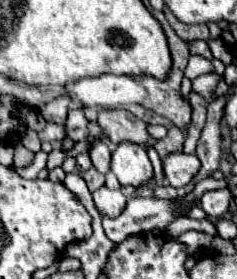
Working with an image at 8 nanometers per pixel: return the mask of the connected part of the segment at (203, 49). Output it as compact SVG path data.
M194 40L194 42L190 42L190 54L198 54L198 56L208 58L208 60L214 58L212 52L210 52L208 42L204 42L204 40Z

